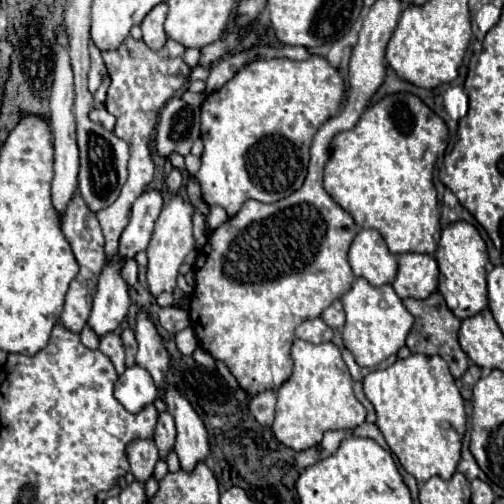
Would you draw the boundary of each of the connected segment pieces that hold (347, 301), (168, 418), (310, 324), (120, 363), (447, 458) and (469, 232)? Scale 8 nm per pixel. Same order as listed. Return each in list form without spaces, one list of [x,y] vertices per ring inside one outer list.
[[[357,278],[341,302],[347,314],[347,322],[343,326],[343,342],[361,366],[377,366],[387,356],[397,354],[397,350],[405,346],[405,338],[413,326],[413,316],[403,306],[403,300],[395,294],[391,284],[375,288],[365,278]]]
[[[161,412],[159,418],[157,418],[157,426],[155,426],[155,444],[159,448],[159,456],[165,460],[165,456],[169,454],[169,450],[173,450],[173,444],[175,444],[175,436],[177,436],[177,430],[175,430],[175,422],[173,422],[173,416],[169,412]]]
[[[313,318],[313,320],[305,320],[303,324],[297,326],[295,330],[297,338],[313,342],[313,344],[321,344],[321,342],[329,342],[333,338],[333,330],[321,320],[321,318]]]
[[[109,332],[105,336],[101,336],[101,342],[99,342],[99,350],[103,354],[107,354],[117,370],[117,374],[125,372],[125,346],[121,342],[121,336],[115,334],[115,332]]]
[[[411,354],[387,370],[375,370],[363,380],[365,394],[377,412],[377,426],[401,466],[425,482],[431,476],[449,480],[461,458],[461,440],[467,430],[467,416],[449,364],[441,356]]]
[[[451,222],[447,228],[443,228],[441,232],[441,240],[439,240],[439,248],[435,252],[435,260],[439,264],[438,292],[443,294],[449,310],[457,316],[457,318],[469,318],[475,316],[477,312],[481,312],[483,308],[487,308],[487,246],[479,234],[479,230],[469,224],[469,222]]]

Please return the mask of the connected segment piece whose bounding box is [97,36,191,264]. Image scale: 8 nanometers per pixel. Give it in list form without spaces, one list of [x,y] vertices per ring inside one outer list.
[[[129,36],[119,48],[105,50],[101,54],[103,54],[103,62],[111,76],[111,86],[107,90],[105,108],[109,114],[113,114],[117,118],[113,134],[117,138],[123,138],[131,146],[127,184],[121,188],[119,198],[111,206],[97,212],[97,220],[99,220],[99,224],[103,228],[103,236],[105,236],[107,264],[111,264],[117,256],[119,236],[129,222],[131,206],[145,192],[145,188],[151,184],[153,174],[155,174],[155,164],[151,160],[149,142],[151,142],[151,134],[157,126],[159,112],[167,104],[167,100],[173,98],[177,94],[177,90],[181,90],[185,86],[185,80],[187,80],[191,68],[183,60],[185,46],[171,38],[167,40],[167,44],[161,50],[151,50],[143,40],[135,40]]]

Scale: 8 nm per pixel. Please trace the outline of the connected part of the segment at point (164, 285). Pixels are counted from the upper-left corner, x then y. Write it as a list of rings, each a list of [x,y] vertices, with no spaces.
[[[173,196],[161,210],[157,222],[155,222],[155,232],[151,238],[151,244],[147,248],[147,282],[149,290],[153,296],[161,292],[173,292],[177,286],[177,274],[179,266],[185,262],[185,256],[195,248],[193,246],[193,212],[195,208],[191,206],[189,200],[181,196]]]

